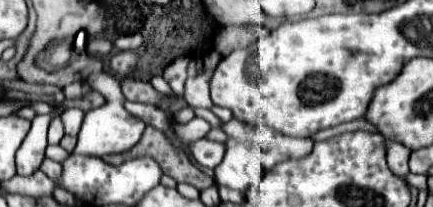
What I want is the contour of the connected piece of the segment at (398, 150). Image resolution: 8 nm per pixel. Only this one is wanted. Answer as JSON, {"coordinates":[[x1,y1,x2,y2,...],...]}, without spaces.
{"coordinates":[[386,140,386,160,388,160,388,168,398,174,404,176,408,174,408,158,410,158,410,148,404,148,404,144,398,144,394,140]]}

